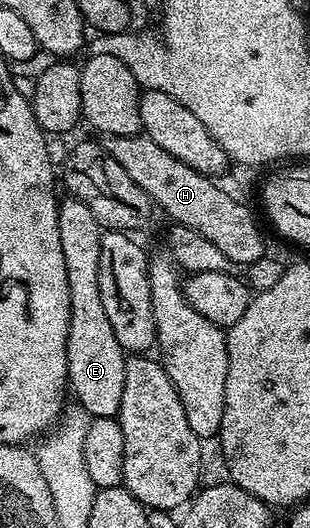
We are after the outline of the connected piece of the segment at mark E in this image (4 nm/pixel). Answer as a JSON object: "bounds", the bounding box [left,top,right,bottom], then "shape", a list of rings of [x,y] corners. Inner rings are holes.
{"bounds":[58,196,126,418],"shape":[[[69,196],[58,203],[58,227],[60,249],[64,252],[64,268],[68,272],[68,300],[70,323],[68,324],[68,383],[73,401],[91,418],[117,418],[120,396],[124,396],[124,372],[126,351],[120,348],[112,323],[104,313],[100,301],[100,240],[104,233],[88,204]]]}

